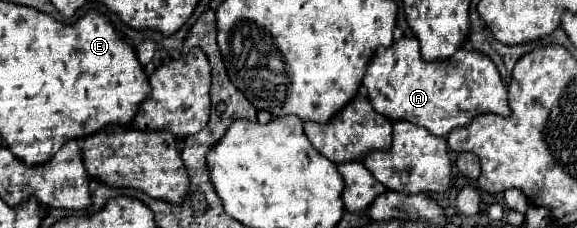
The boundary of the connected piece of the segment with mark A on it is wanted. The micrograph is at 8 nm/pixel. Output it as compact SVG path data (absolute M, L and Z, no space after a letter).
M400 38L390 48L376 48L374 56L368 60L368 68L362 80L366 94L374 106L374 110L390 120L408 120L412 124L418 124L426 128L434 136L446 136L452 128L466 126L474 116L496 112L496 114L510 114L508 102L506 102L506 84L500 78L500 72L496 64L478 50L466 50L458 48L454 56L446 60L432 60L426 62L420 56L420 44L416 38Z

